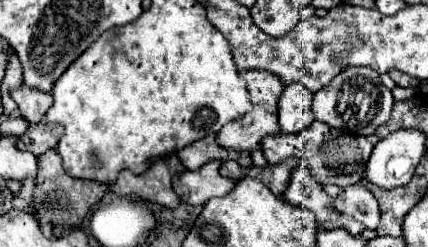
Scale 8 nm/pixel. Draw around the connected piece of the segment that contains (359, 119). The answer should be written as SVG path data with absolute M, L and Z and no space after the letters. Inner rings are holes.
M367 66L359 68L347 68L345 72L337 74L331 84L315 92L313 96L313 116L315 120L327 122L329 126L335 126L339 130L347 130L351 134L363 134L371 136L375 128L383 122L387 122L393 106L391 90L381 82L379 74Z

